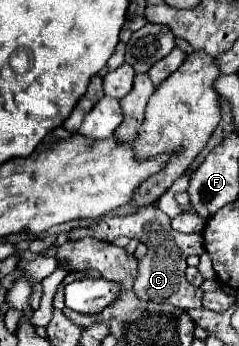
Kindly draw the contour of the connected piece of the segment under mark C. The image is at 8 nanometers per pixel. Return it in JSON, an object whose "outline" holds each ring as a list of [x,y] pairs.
{"outline":[[[150,205],[132,215],[104,217],[86,229],[76,229],[74,237],[70,237],[70,239],[80,239],[80,237],[116,239],[120,235],[138,237],[148,247],[148,253],[138,261],[138,277],[134,281],[134,293],[138,299],[154,301],[154,303],[172,303],[180,309],[192,309],[192,307],[202,305],[202,289],[188,283],[188,279],[184,275],[186,257],[192,253],[204,253],[204,239],[200,233],[184,235],[184,233],[172,231],[170,217],[164,215],[158,207]]]}

